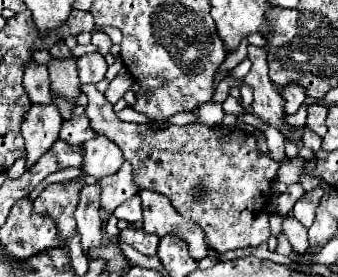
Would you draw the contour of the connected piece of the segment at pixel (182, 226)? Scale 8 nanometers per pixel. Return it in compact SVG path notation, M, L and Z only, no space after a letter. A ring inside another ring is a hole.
M139 191L143 205L143 229L159 237L173 235L187 243L187 251L197 261L207 257L207 245L203 241L203 231L193 223L177 215L169 199L157 191Z

